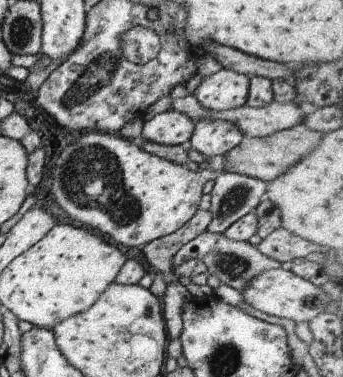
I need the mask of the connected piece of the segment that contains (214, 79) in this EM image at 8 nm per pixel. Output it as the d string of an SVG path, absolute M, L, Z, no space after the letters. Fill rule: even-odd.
M222 67L203 78L195 90L195 97L204 108L216 111L243 107L247 102L250 79L246 74Z

